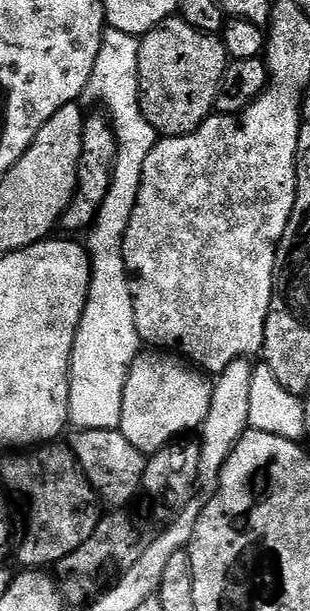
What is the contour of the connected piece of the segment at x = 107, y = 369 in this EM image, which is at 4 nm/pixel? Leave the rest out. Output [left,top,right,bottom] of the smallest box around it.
[69,29,160,430]

